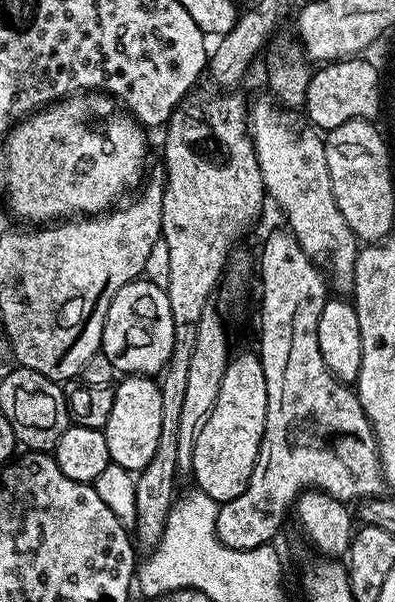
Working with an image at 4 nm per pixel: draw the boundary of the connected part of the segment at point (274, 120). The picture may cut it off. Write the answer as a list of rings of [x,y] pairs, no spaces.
[[[265,98],[249,104],[248,118],[269,198],[275,199],[279,209],[286,214],[285,226],[298,238],[300,249],[304,249],[310,259],[324,265],[333,290],[335,287],[338,293],[353,292],[360,240],[344,221],[333,197],[323,136],[314,129],[298,131],[290,116],[293,114],[279,106],[273,98]]]

